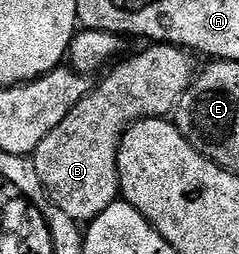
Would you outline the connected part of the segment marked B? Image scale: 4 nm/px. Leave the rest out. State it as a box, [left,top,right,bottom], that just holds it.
[31,45,195,225]

